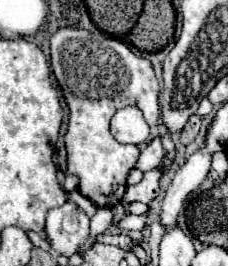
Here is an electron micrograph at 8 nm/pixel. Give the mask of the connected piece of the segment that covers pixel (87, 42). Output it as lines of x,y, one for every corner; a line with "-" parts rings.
60,28
50,38
50,64
70,108
68,130
64,134
68,154
66,174
78,176
78,192
92,204
114,208
122,202
128,172
134,168
140,150
136,145
118,144
110,136
110,118
122,106
138,106
148,124
158,124
160,86
152,62
114,36
104,34
102,40
102,32

